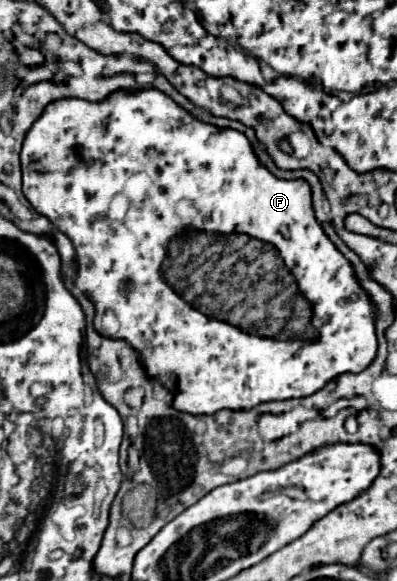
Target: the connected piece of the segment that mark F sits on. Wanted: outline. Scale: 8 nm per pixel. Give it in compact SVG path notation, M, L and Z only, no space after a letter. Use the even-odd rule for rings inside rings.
M156 88L134 92L116 90L100 102L82 98L50 102L24 136L20 164L22 192L26 200L74 244L78 268L76 286L96 308L96 332L108 336L102 328L102 316L106 310L112 310L120 322L120 330L114 338L128 340L138 352L146 376L174 394L172 406L176 410L200 416L216 414L218 410L250 410L270 400L304 398L324 388L326 382L342 372L362 372L374 360L378 348L374 334L374 306L360 288L350 262L336 250L316 222L310 184L306 180L280 180L270 174L258 162L242 132L216 128L198 120ZM182 198L190 198L196 204L200 212L198 218L180 220L174 214L174 204ZM188 230L248 234L276 246L284 264L294 274L302 296L312 304L316 338L256 338L186 304L164 278L156 274L156 268L162 266L170 240L176 240Z

